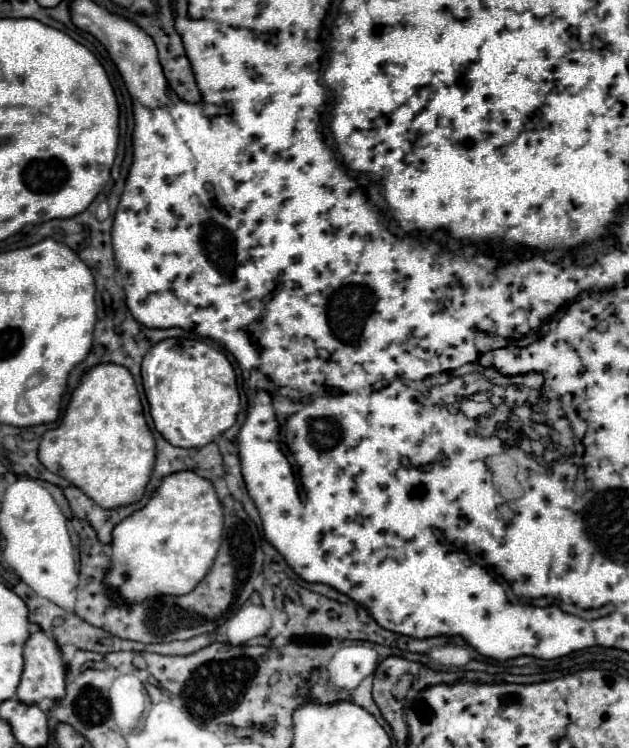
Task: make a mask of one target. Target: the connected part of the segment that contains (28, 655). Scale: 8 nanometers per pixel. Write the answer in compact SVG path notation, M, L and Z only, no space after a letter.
M42 631L34 633L24 645L24 673L16 693L18 701L26 705L38 705L42 699L60 701L64 697L64 685L66 685L66 665L58 643L46 637Z

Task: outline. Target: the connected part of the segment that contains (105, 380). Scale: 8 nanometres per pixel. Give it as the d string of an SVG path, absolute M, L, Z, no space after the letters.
M102 363L90 369L74 389L62 423L42 435L38 457L46 469L82 489L96 505L102 505L102 509L118 509L140 501L156 463L156 441L146 425L140 395L130 371L114 363Z

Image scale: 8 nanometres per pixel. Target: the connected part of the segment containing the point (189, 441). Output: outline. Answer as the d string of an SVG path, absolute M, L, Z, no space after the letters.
M160 341L144 355L142 379L154 427L176 447L204 447L236 421L240 401L234 369L224 353L202 341Z

